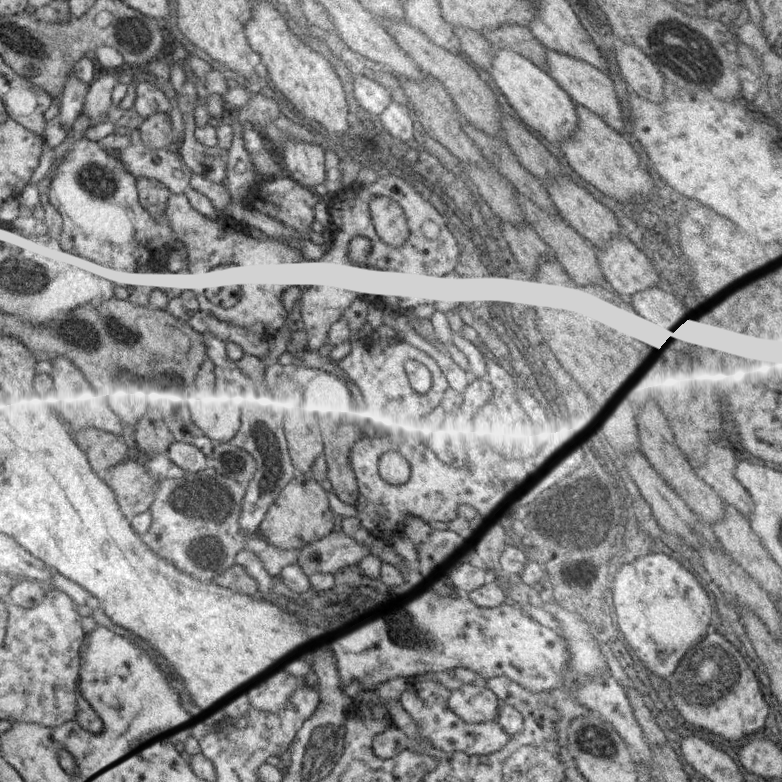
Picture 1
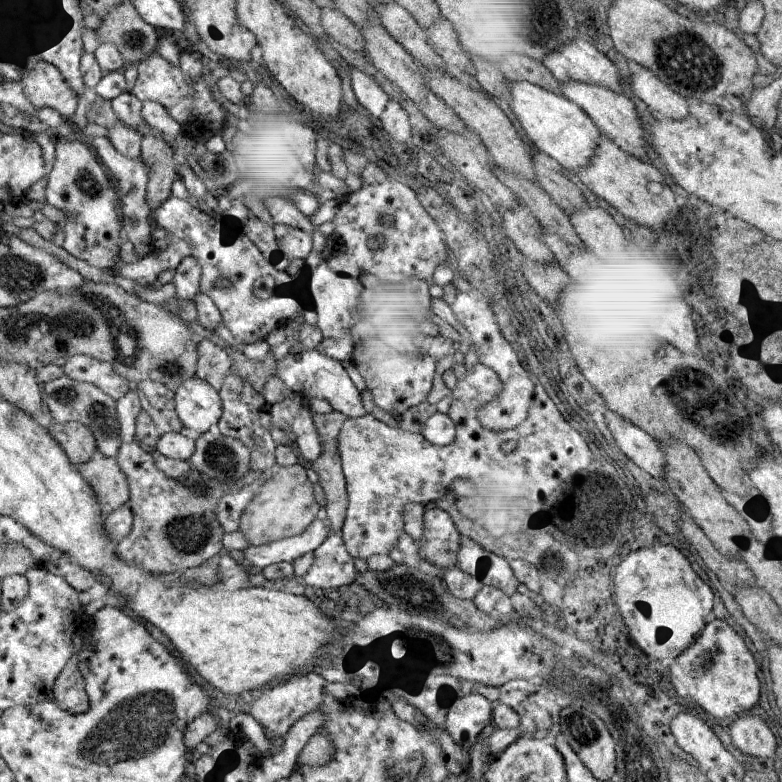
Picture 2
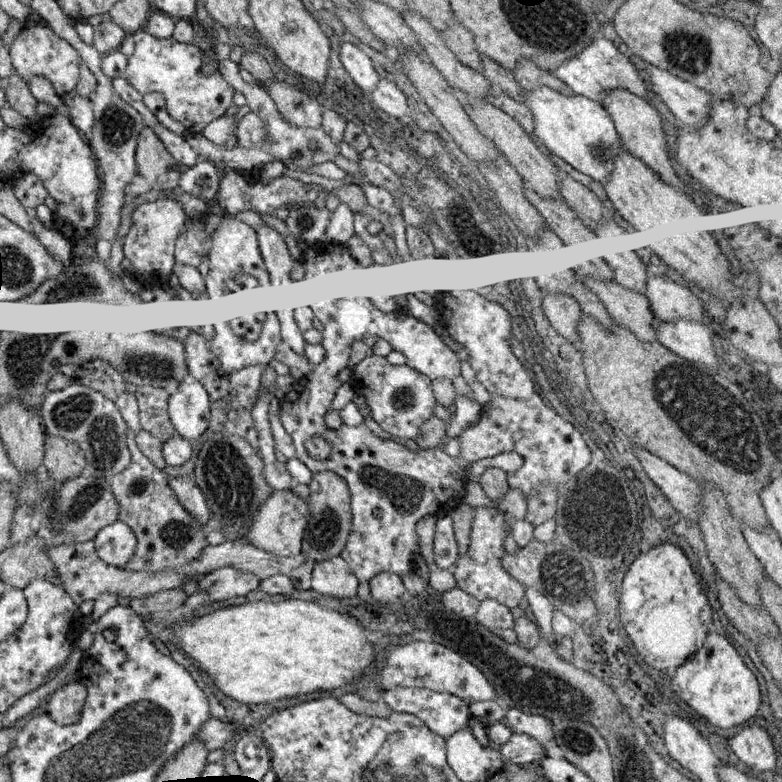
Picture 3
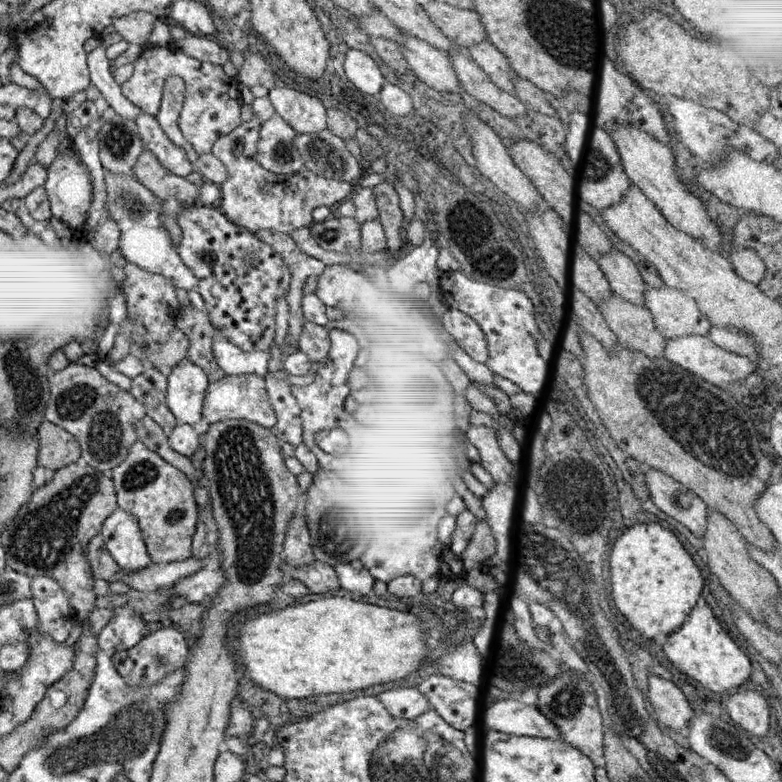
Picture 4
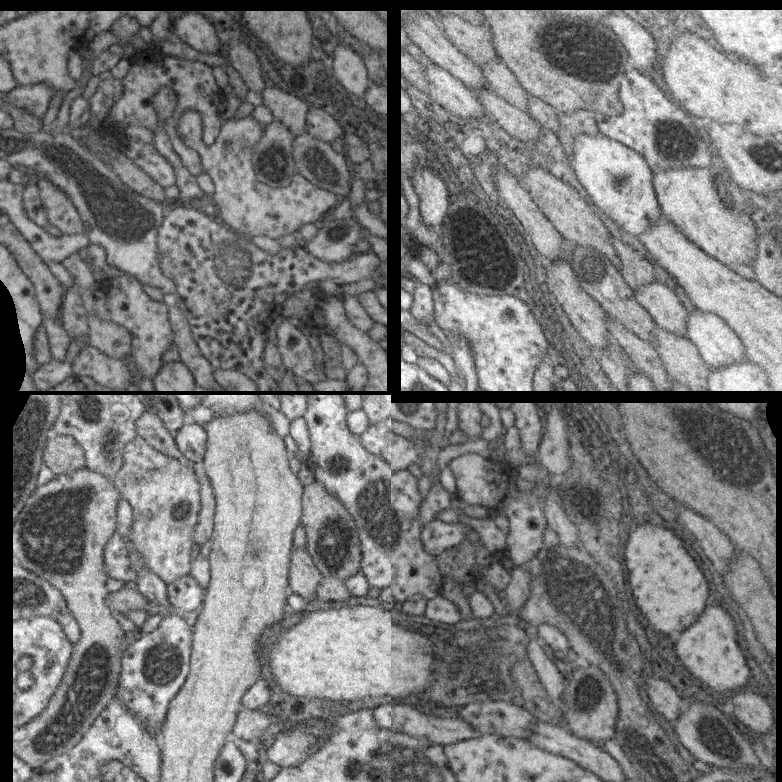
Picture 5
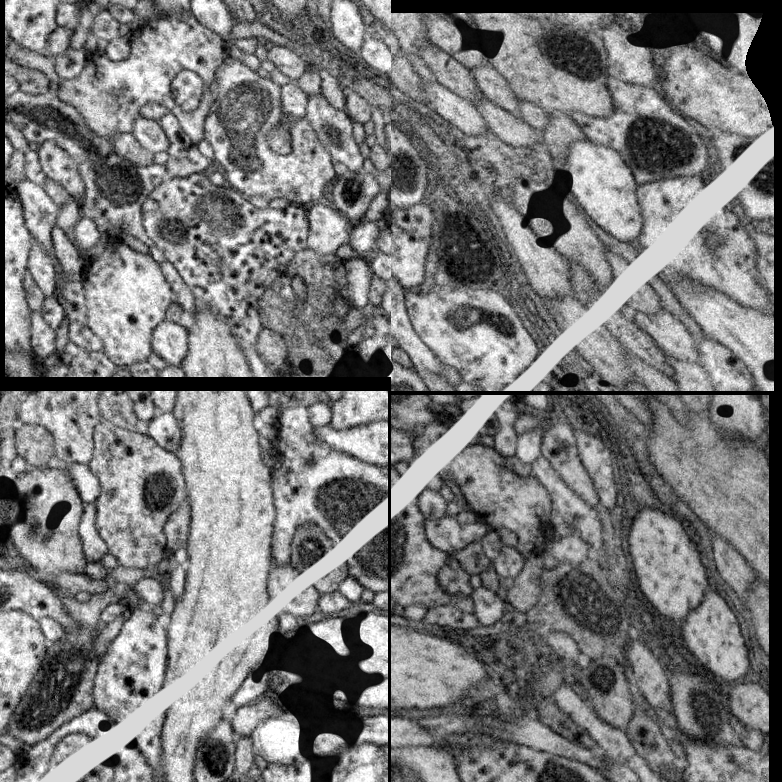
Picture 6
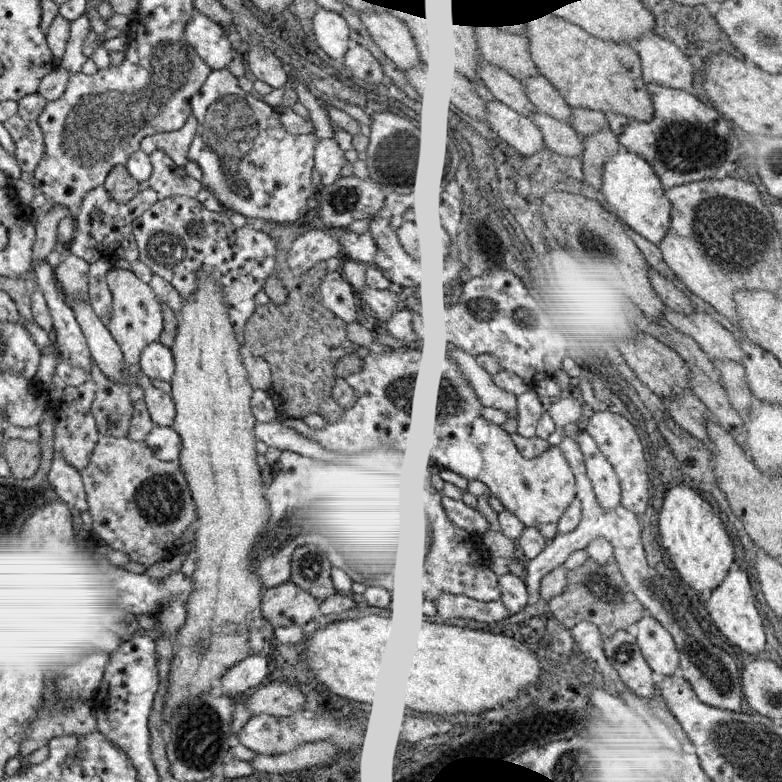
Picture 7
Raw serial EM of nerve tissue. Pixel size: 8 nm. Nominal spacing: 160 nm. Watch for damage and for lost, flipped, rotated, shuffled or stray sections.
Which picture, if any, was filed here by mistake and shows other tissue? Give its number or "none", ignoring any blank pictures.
none

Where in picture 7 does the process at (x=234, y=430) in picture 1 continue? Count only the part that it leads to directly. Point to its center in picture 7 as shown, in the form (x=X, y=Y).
(x=158, y=363)

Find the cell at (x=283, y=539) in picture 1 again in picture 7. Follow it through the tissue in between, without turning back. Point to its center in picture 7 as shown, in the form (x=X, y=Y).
(x=286, y=604)

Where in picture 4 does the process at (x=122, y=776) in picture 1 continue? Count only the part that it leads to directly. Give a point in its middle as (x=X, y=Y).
(x=120, y=732)

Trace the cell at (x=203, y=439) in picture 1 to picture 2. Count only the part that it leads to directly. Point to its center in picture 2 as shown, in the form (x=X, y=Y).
(x=158, y=400)

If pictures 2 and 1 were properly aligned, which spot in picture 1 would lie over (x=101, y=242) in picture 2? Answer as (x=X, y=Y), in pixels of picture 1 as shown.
(x=98, y=242)

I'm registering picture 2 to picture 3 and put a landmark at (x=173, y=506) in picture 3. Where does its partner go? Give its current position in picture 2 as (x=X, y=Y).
(x=172, y=497)

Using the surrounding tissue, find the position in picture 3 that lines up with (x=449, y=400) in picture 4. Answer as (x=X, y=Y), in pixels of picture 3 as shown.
(x=435, y=411)

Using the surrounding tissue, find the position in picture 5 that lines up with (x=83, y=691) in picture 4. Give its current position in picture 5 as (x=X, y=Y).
(x=92, y=694)

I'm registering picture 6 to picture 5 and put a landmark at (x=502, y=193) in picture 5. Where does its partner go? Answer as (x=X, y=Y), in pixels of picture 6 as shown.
(x=478, y=189)

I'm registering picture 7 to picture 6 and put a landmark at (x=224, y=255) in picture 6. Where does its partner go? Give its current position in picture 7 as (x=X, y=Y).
(x=214, y=279)

